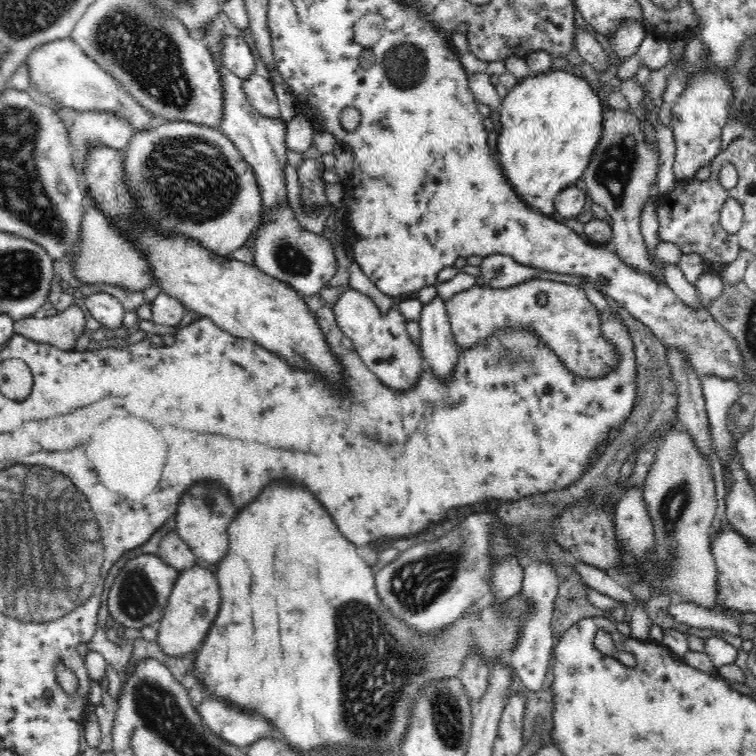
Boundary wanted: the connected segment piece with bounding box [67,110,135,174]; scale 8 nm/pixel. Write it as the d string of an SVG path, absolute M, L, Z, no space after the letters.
M76 110L72 125L67 128L76 174L83 172L92 150L126 150L134 133L129 120L113 110Z

